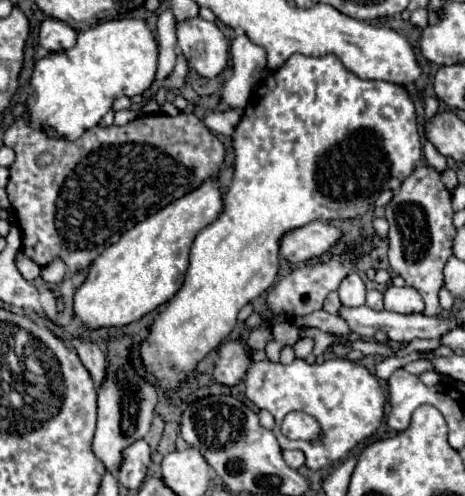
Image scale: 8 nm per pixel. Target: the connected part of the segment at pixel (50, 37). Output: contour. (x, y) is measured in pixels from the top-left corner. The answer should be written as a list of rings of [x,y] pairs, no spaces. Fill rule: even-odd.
[[[44,19],[40,23],[38,41],[48,51],[66,51],[76,43],[76,31],[58,19]]]

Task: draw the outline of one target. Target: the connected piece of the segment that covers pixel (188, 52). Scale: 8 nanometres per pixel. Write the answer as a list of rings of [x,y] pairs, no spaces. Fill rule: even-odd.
[[[202,17],[186,19],[178,25],[178,47],[188,65],[202,77],[216,77],[228,63],[228,39],[216,23]]]

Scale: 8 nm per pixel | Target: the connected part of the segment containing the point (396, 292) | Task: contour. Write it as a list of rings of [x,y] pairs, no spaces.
[[[388,285],[384,291],[384,309],[392,313],[422,313],[424,301],[412,287]]]

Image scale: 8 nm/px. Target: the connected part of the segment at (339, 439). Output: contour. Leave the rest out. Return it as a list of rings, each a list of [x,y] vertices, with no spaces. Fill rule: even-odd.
[[[268,359],[254,361],[246,373],[246,397],[260,409],[268,409],[274,415],[274,435],[282,449],[300,449],[306,455],[306,467],[322,469],[350,455],[350,451],[382,423],[384,393],[374,375],[354,361],[330,359],[324,363],[306,363],[294,359],[290,365],[272,363]],[[290,411],[308,411],[320,423],[320,435],[316,441],[294,441],[280,433],[280,423]]]

